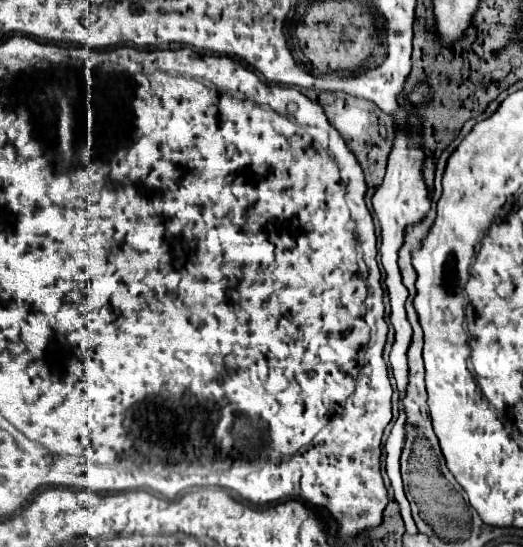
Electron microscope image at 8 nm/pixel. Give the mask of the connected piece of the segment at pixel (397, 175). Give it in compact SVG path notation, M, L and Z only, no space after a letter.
M408 113L408 121L410 123L404 127L404 131L394 133L394 147L388 155L388 167L386 167L384 181L372 197L372 207L374 207L374 213L378 217L380 233L382 233L380 259L382 259L384 271L386 271L386 285L388 285L388 295L390 295L390 309L392 309L390 321L392 321L392 327L396 331L396 341L394 341L392 351L390 351L390 365L392 365L392 375L396 379L400 395L406 389L406 351L410 347L412 327L406 319L406 309L404 309L408 289L402 283L402 275L400 275L400 269L396 263L398 261L398 247L402 247L406 225L422 221L422 215L426 215L426 211L430 209L430 191L428 191L424 177L422 177L424 157L426 157L422 151L422 117L416 113Z

